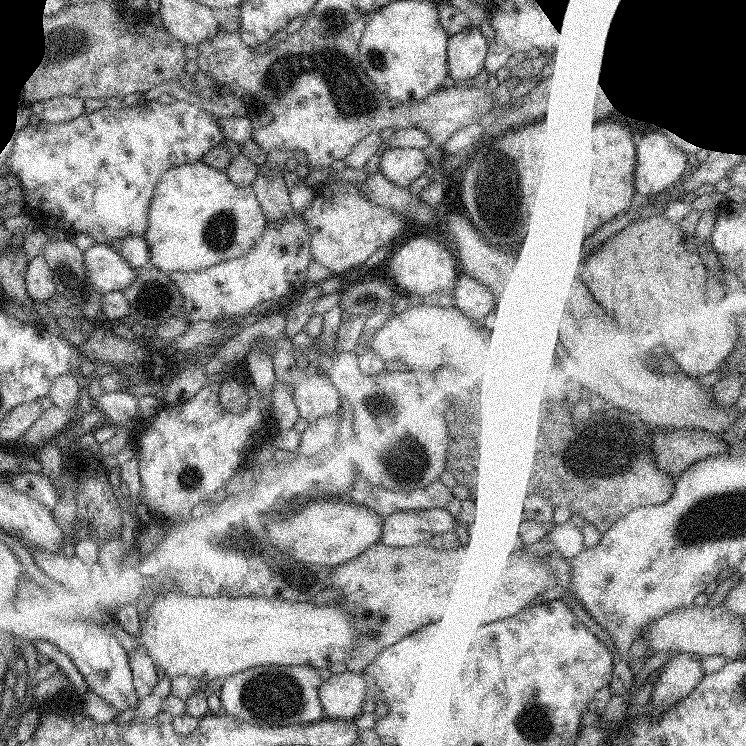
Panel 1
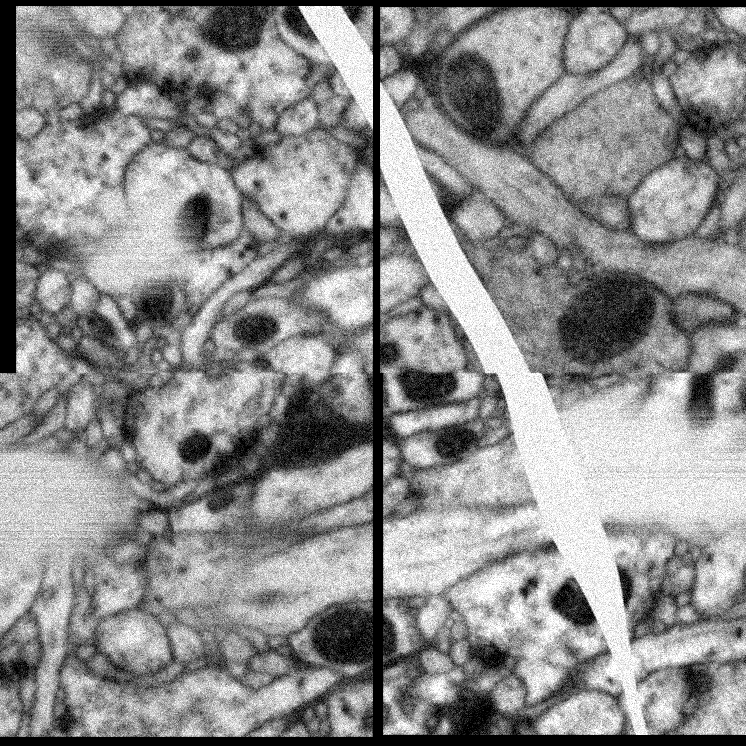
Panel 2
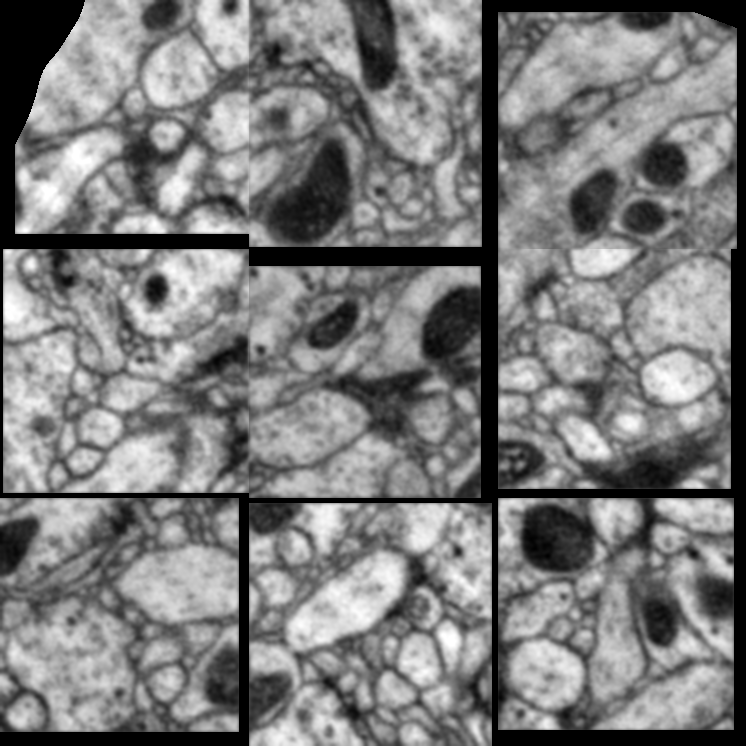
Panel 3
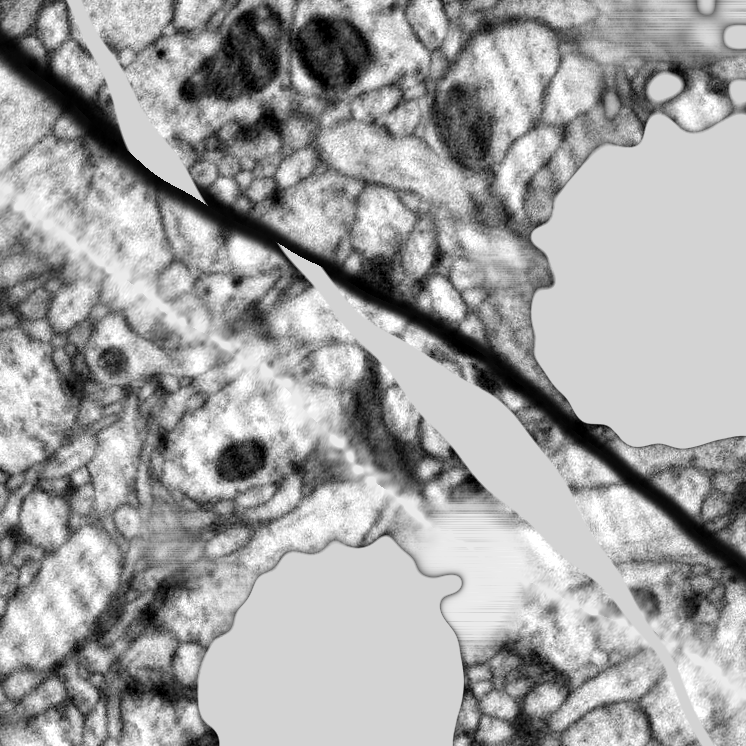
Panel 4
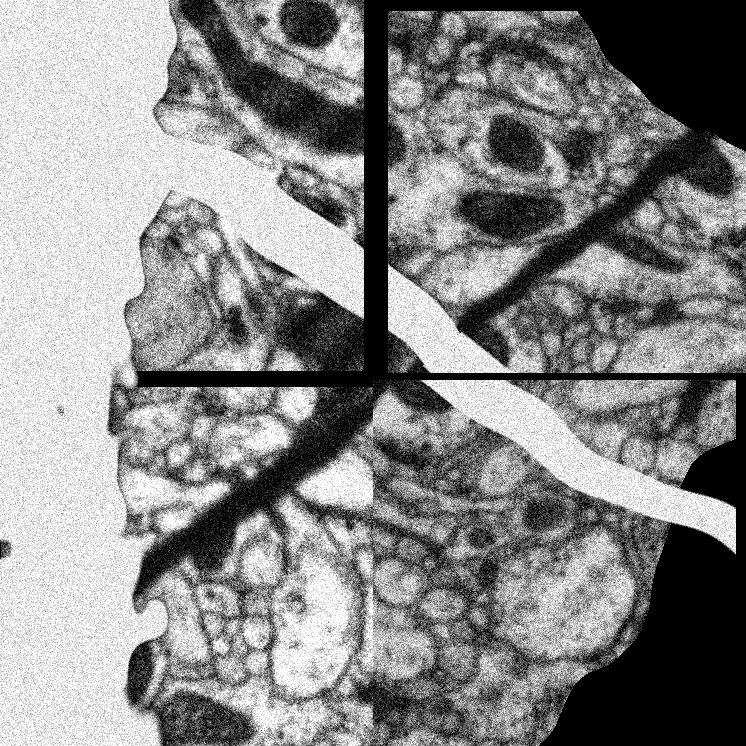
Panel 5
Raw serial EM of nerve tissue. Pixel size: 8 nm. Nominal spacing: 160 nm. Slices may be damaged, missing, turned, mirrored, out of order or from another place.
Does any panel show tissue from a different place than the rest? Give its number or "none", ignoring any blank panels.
none

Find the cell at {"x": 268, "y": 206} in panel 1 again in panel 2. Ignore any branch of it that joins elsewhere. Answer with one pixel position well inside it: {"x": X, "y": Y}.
{"x": 255, "y": 222}

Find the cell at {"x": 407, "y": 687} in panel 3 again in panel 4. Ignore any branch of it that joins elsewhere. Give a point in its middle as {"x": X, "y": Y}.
{"x": 71, "y": 305}

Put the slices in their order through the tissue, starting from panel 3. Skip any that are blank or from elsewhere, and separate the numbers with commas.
3, 5, 4, 2, 1

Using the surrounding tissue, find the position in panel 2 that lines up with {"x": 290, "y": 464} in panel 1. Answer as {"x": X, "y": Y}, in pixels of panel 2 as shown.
{"x": 280, "y": 420}

